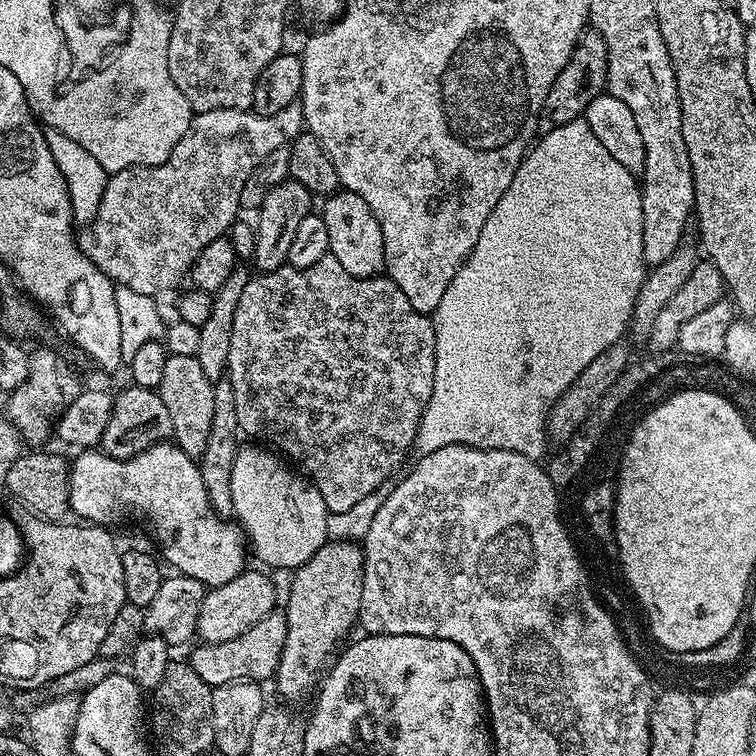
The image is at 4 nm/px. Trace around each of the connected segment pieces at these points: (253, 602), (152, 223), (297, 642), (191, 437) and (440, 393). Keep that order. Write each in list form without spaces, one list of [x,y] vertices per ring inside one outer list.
[[[245,570],[239,572],[234,578],[230,578],[230,582],[205,591],[202,610],[198,610],[198,626],[196,627],[196,636],[203,643],[230,642],[230,638],[238,638],[238,634],[262,622],[266,614],[277,611],[276,588],[272,585],[271,578],[267,576],[269,573],[264,572]]]
[[[299,102],[286,106],[286,110],[278,110],[278,114],[270,114],[269,116],[263,116],[251,110],[247,112],[242,110],[210,110],[209,112],[195,113],[186,134],[182,134],[178,146],[174,146],[174,150],[170,154],[170,158],[166,158],[166,162],[154,166],[134,166],[109,175],[106,190],[102,194],[102,202],[98,202],[98,214],[92,219],[90,227],[85,231],[89,232],[85,236],[83,233],[82,236],[82,247],[85,254],[91,258],[94,266],[98,266],[98,270],[102,270],[102,274],[106,274],[113,284],[121,288],[129,288],[138,294],[154,297],[159,297],[160,292],[170,291],[183,276],[185,279],[191,273],[192,263],[198,258],[198,254],[202,254],[202,250],[206,250],[206,246],[210,246],[210,242],[221,239],[231,229],[232,223],[237,220],[238,213],[241,211],[242,186],[246,182],[246,178],[250,178],[252,171],[260,165],[262,158],[266,158],[266,154],[270,154],[273,150],[289,147],[292,141],[298,138],[303,131],[305,131],[304,110]]]
[[[328,540],[302,567],[291,573],[288,605],[282,608],[286,618],[286,642],[274,677],[276,692],[284,699],[281,701],[304,700],[317,691],[322,673],[341,647],[340,639],[357,623],[363,573],[363,547],[350,540]]]
[[[169,355],[158,391],[170,410],[171,439],[186,455],[199,458],[210,442],[210,422],[214,422],[214,381],[206,378],[195,356]]]
[[[584,118],[573,124],[557,123],[548,133],[541,135],[532,147],[529,147],[523,162],[514,174],[514,182],[510,182],[510,190],[502,194],[498,206],[486,218],[486,226],[482,226],[482,234],[478,234],[478,242],[467,258],[464,267],[446,286],[446,294],[442,294],[442,302],[438,302],[436,311],[431,313],[434,334],[436,335],[436,365],[434,366],[434,390],[430,394],[428,408],[422,414],[420,425],[416,431],[415,451],[420,456],[434,454],[434,450],[442,450],[442,446],[465,444],[466,446],[494,446],[508,444],[508,448],[520,448],[522,452],[539,455],[541,448],[540,416],[541,409],[548,400],[557,400],[563,390],[570,387],[582,370],[589,366],[602,351],[629,331],[632,311],[636,295],[640,293],[641,281],[632,280],[636,272],[643,273],[644,251],[642,250],[642,196],[637,177],[626,170],[625,166],[616,162],[609,151],[591,133],[590,126]]]

